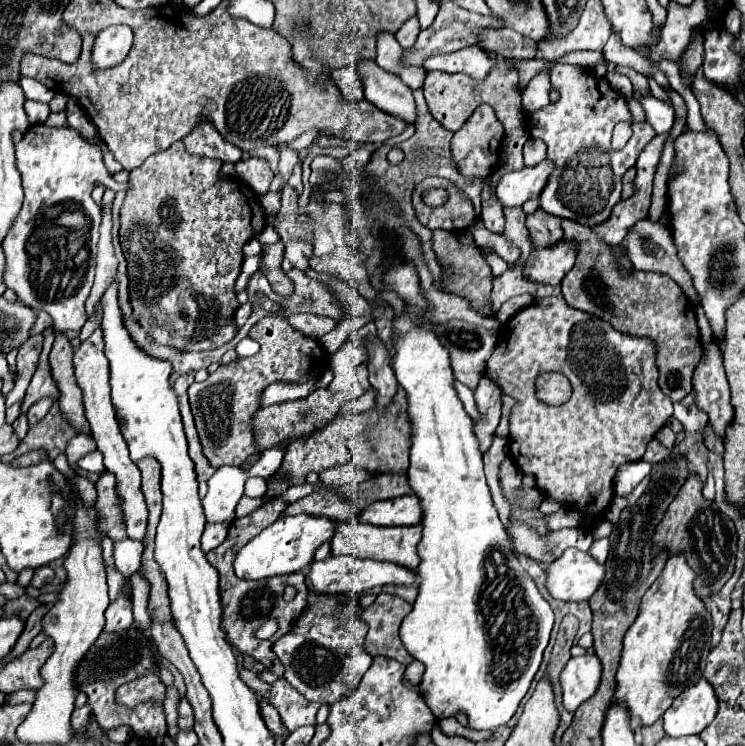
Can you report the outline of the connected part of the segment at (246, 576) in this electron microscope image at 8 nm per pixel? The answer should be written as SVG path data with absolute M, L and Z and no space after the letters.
M299 514L299 516L283 516L277 522L273 522L271 526L267 526L261 534L257 534L253 540L249 540L235 558L235 576L241 580L261 580L261 578L269 578L269 576L281 576L281 574L291 574L291 572L299 572L303 568L307 568L313 562L315 550L323 544L329 542L335 534L335 522L331 518L325 516L307 516L307 514Z

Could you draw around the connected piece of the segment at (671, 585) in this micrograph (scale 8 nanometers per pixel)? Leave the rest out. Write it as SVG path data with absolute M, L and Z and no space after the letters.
M671 556L659 580L645 592L639 616L625 634L615 702L625 706L629 716L639 720L639 726L655 724L673 700L703 676L711 650L711 616L695 596L693 580L695 572L687 566L685 556Z

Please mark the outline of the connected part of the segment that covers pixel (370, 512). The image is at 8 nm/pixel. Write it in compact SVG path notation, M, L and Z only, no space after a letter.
M415 494L373 502L361 512L361 522L375 526L417 526L421 518L423 510Z

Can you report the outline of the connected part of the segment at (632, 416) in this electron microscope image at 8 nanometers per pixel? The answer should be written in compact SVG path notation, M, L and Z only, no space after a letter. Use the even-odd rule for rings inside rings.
M561 296L535 298L531 306L523 308L501 326L497 348L487 362L487 376L503 390L503 394L517 400L509 416L509 448L519 448L515 458L517 466L525 474L533 474L539 490L543 490L549 498L579 508L589 520L603 514L611 504L617 468L625 462L641 460L647 442L673 414L671 398L667 398L657 384L655 350L651 350L651 342L647 342L647 338L627 338L627 334L619 334L607 322L567 306ZM543 372L561 372L569 378L573 386L569 402L561 406L547 406L535 398L535 378Z

